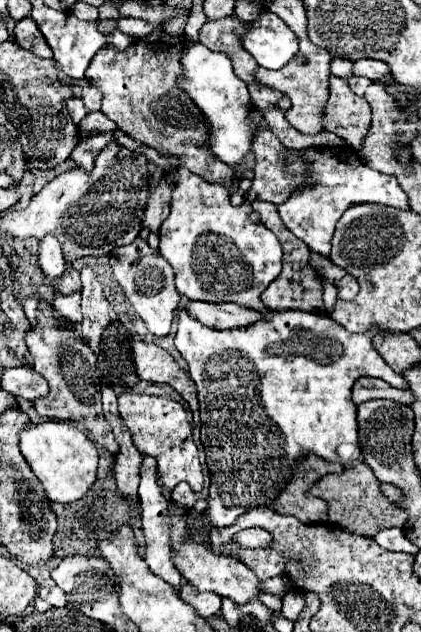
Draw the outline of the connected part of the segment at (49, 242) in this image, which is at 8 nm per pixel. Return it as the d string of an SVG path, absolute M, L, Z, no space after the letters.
M47 235L45 239L39 241L39 265L49 283L55 283L55 279L61 279L65 273L65 259L61 253L61 245L53 235Z

